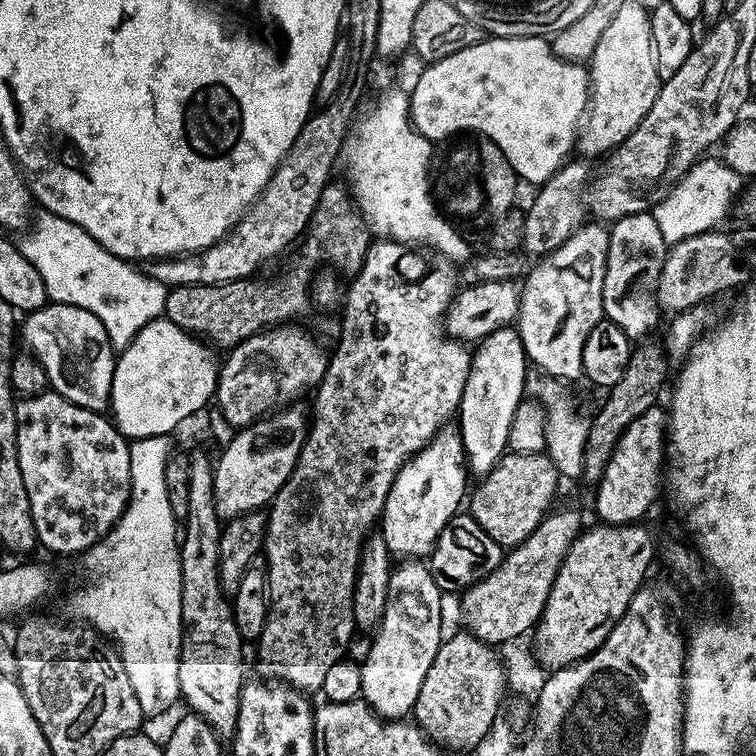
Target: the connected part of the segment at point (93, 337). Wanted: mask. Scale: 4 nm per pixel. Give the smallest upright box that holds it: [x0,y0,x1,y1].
[22,302,118,413]

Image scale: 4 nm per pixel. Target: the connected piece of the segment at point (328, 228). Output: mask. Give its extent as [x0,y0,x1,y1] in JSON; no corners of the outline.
[164,182,374,350]

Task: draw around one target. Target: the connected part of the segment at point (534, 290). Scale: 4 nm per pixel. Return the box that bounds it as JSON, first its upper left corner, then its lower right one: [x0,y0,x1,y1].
[518,223,608,382]

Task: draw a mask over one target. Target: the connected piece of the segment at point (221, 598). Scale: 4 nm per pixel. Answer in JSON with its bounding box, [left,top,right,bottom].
[178,543,246,738]

